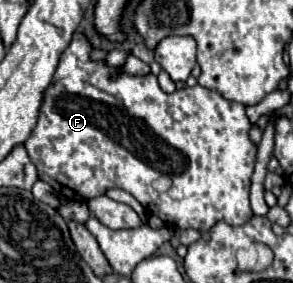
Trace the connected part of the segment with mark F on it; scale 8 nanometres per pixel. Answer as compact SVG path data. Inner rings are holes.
M75 34L59 60L50 88L45 91L39 122L33 128L31 138L25 142L39 178L63 200L87 202L103 194L107 188L121 188L135 196L147 212L159 214L159 218L173 228L195 228L207 232L219 220L233 226L249 222L253 216L249 206L249 188L257 146L249 138L251 122L245 114L245 106L225 100L221 94L199 84L167 94L159 88L155 74L121 74L111 80L115 68L105 66L105 62L93 62L89 54L91 46L87 38L83 34ZM63 94L69 94L69 100L61 100ZM167 180L169 188L159 188L159 184L167 184Z

